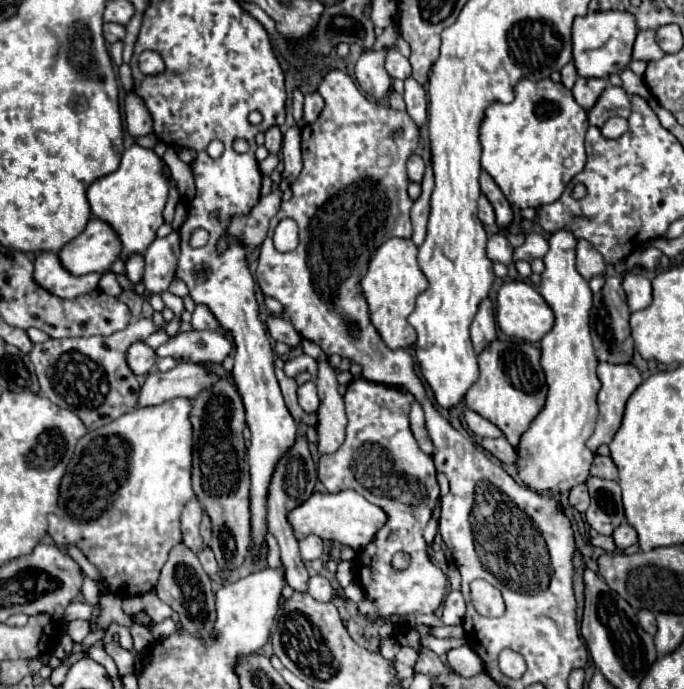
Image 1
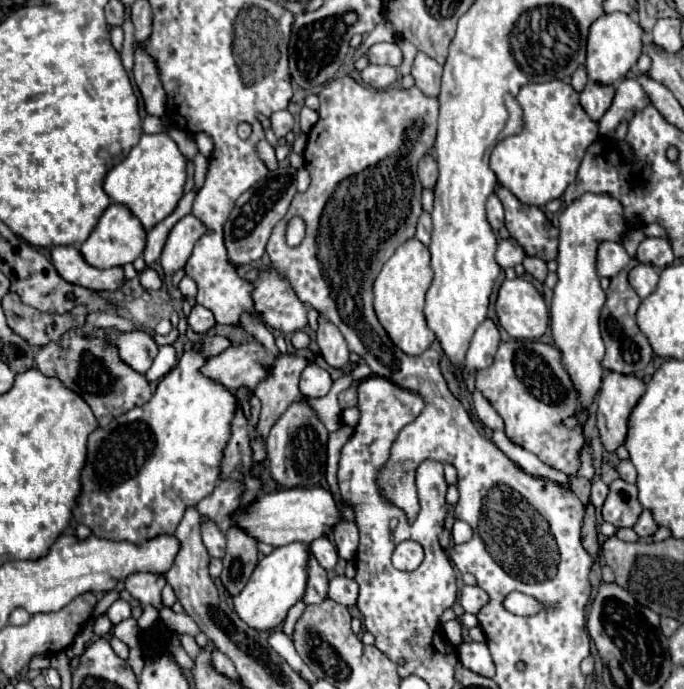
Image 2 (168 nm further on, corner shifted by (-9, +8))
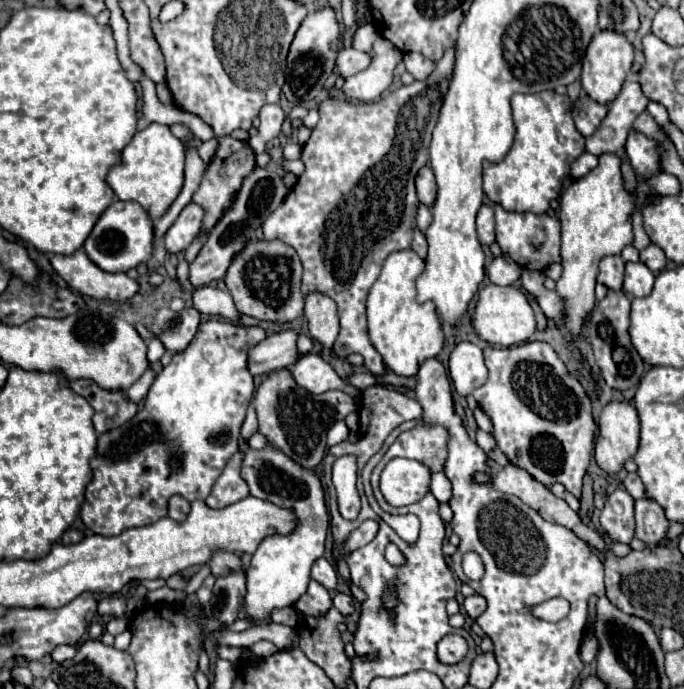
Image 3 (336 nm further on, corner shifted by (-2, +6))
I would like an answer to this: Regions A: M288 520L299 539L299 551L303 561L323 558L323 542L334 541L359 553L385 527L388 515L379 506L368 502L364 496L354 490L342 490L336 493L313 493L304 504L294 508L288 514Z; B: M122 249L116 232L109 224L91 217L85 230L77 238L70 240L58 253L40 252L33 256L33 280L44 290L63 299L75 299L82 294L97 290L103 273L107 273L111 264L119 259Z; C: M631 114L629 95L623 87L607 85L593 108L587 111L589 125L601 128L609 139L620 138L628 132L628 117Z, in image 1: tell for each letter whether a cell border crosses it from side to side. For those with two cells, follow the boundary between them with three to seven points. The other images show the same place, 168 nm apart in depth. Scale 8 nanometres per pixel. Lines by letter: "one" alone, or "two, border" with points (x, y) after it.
A: two, border (299, 539), (303, 535), (313, 533), (323, 541)
B: two, border (57, 253), (61, 265), (71, 273), (82, 275), (97, 272), (100, 275)
C: two, border (626, 119), (621, 116), (613, 116), (601, 127)

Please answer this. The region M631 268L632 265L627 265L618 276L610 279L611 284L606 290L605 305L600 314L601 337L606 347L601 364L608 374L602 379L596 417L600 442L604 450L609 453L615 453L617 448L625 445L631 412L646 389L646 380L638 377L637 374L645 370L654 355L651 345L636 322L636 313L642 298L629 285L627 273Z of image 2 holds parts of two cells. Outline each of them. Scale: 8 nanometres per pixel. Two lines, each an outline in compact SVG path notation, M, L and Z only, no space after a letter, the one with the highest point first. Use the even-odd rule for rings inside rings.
M627 265L618 276L611 278L611 284L606 290L606 301L600 314L601 337L606 347L605 357L601 364L603 369L624 375L637 375L644 371L653 358L653 349L645 334L641 332L636 322L636 313L642 298L629 285L627 273L632 265Z
M608 371L607 376L602 379L596 417L600 442L607 452L615 453L617 448L625 445L631 412L645 393L645 389L646 380L637 375L624 375Z

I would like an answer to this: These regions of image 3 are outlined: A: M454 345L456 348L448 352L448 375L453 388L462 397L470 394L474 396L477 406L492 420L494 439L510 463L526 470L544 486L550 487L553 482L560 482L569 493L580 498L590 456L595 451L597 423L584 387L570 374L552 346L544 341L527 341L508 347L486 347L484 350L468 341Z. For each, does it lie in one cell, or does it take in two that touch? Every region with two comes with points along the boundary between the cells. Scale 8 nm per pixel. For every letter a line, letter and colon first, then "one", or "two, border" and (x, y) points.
A: two, border (483, 350), (484, 362), (488, 371), (487, 378), (470, 393)

